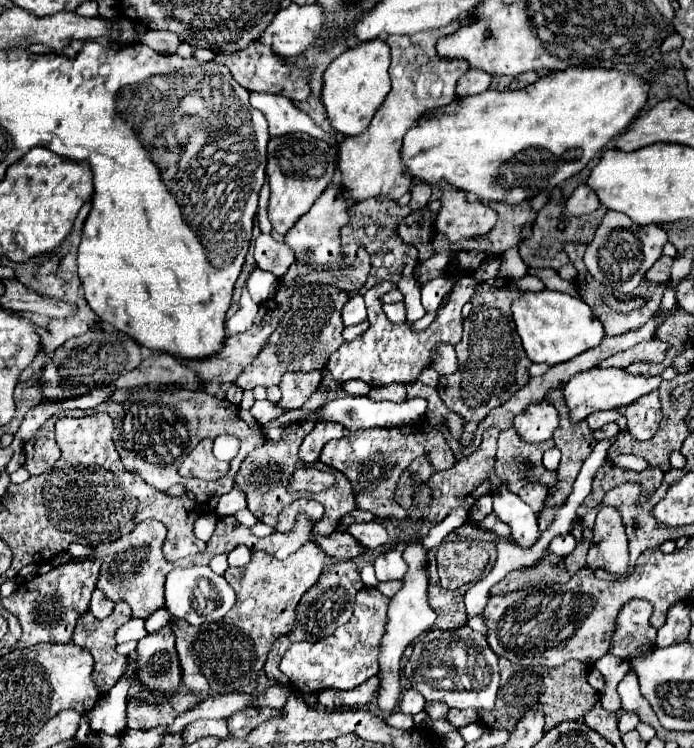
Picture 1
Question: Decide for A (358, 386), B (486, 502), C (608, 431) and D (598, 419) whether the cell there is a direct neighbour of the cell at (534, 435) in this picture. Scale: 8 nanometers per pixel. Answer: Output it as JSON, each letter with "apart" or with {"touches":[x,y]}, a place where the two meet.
{"A":"apart","B":"apart","C":"apart","D":"apart"}

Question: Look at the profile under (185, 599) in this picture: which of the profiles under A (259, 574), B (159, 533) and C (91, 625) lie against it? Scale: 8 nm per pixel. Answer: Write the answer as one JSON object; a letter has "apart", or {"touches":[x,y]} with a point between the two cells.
{"A":{"touches":[222,617]},"B":{"touches":[164,587]},"C":"apart"}

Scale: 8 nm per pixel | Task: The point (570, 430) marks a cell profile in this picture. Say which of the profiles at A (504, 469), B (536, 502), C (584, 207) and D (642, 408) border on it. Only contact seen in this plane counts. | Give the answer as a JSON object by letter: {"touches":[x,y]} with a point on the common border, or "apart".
{"A":{"touches":[556,481]},"B":{"touches":[547,497]},"C":"apart","D":"apart"}

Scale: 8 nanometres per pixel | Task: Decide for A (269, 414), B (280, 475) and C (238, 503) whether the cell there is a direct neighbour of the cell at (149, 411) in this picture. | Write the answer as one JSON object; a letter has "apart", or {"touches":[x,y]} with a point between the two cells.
{"A":{"touches":[254,417]},"B":{"touches":[242,461]},"C":{"touches":[221,496]}}

